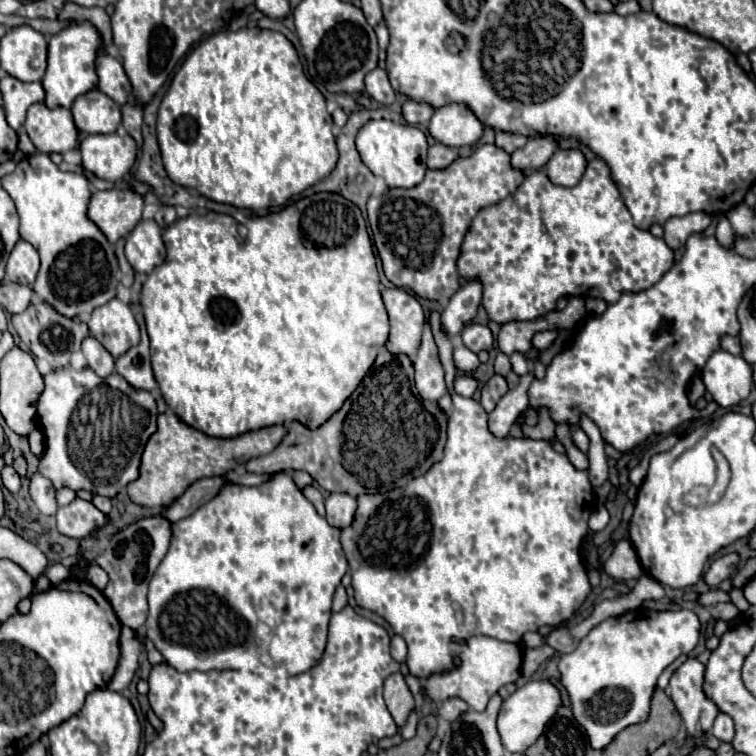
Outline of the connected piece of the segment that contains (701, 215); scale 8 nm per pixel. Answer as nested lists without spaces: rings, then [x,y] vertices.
[[[691,212],[679,218],[669,218],[663,224],[663,240],[669,248],[681,248],[685,246],[685,240],[695,234],[703,232],[711,224],[711,216],[707,212]]]

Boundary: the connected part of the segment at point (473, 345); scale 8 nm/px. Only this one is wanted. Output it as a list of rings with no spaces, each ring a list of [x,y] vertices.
[[[467,324],[461,332],[463,336],[463,342],[469,350],[473,352],[479,352],[479,350],[489,350],[493,346],[493,334],[489,330],[489,326],[483,326],[483,324]]]

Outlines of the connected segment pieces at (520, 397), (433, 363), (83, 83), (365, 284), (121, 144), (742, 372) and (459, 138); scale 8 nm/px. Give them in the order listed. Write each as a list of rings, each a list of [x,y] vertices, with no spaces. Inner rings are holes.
[[[529,372],[527,376],[523,376],[519,380],[519,384],[509,390],[497,404],[497,408],[487,416],[489,420],[489,432],[497,438],[505,438],[515,422],[515,418],[527,408],[527,388],[529,382],[533,380],[533,372]]]
[[[427,322],[423,326],[423,340],[413,364],[415,364],[415,386],[421,400],[437,402],[441,396],[447,394],[443,368],[437,356],[437,346],[431,334],[431,326]]]
[[[71,22],[61,32],[53,34],[49,40],[49,54],[47,54],[47,72],[41,80],[47,98],[45,104],[49,108],[63,106],[71,108],[73,100],[97,86],[97,72],[95,72],[95,60],[97,52],[101,50],[103,40],[99,30],[91,22]]]
[[[313,194],[289,204],[279,212],[267,214],[263,218],[253,218],[249,220],[245,238],[239,234],[239,222],[231,216],[227,218],[215,212],[209,212],[205,216],[187,216],[163,230],[163,242],[167,248],[167,258],[147,276],[141,290],[141,308],[151,340],[153,374],[167,406],[173,408],[185,424],[201,430],[207,436],[233,438],[251,430],[291,420],[297,420],[307,428],[321,426],[353,394],[367,370],[373,366],[379,346],[383,346],[387,340],[389,320],[379,292],[381,282],[379,272],[375,268],[374,249],[367,234],[367,226],[361,216],[361,210],[339,194]]]
[[[89,134],[81,142],[83,166],[103,180],[119,180],[137,158],[137,144],[129,134]]]
[[[717,350],[703,368],[703,382],[713,400],[719,406],[729,408],[749,396],[753,388],[753,372],[741,356]]]
[[[447,104],[433,112],[429,126],[429,134],[451,148],[471,146],[483,134],[483,124],[465,104]]]

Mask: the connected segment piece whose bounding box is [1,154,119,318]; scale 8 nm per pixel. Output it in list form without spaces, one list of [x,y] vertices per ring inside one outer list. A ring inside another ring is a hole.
[[[33,154],[21,160],[15,172],[3,176],[1,184],[15,200],[21,218],[21,238],[33,244],[41,256],[41,270],[33,292],[65,318],[91,314],[93,308],[113,300],[119,284],[119,262],[115,248],[87,216],[91,198],[87,178],[75,172],[61,172],[47,154]],[[69,246],[75,248],[75,254],[59,258]]]

